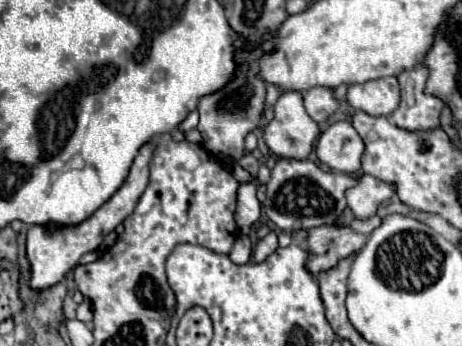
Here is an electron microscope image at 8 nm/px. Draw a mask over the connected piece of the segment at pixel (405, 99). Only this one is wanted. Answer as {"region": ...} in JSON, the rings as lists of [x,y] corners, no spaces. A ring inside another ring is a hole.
{"region":[[[416,66],[412,70],[404,70],[398,74],[402,100],[400,106],[388,116],[390,122],[412,132],[438,126],[444,102],[434,94],[426,94],[426,80],[428,80],[426,66]]]}

